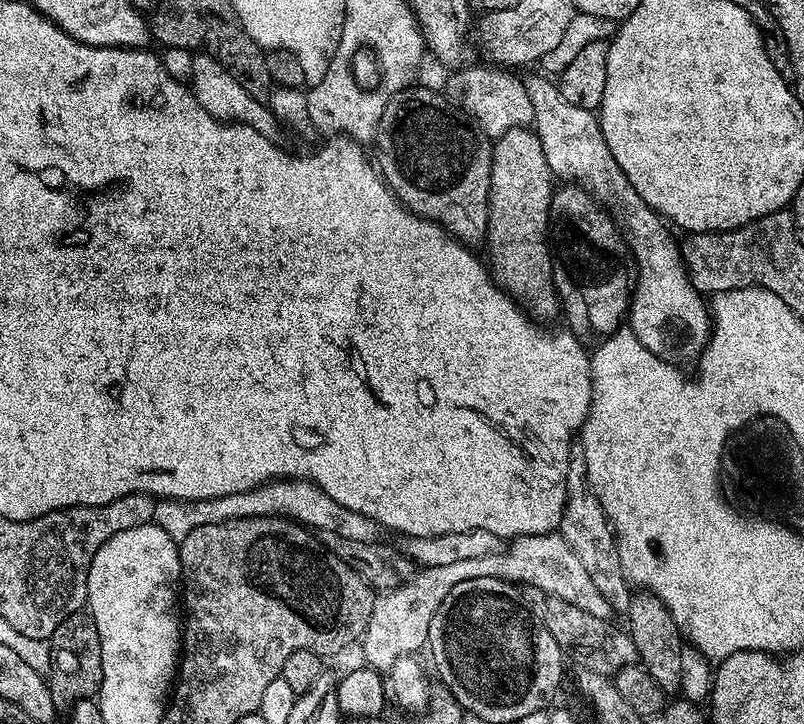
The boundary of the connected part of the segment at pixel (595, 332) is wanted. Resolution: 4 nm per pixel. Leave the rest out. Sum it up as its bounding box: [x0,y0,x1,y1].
[548,183,630,346]

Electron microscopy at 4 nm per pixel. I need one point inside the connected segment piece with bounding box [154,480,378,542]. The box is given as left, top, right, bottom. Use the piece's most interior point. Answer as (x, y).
(272, 499)

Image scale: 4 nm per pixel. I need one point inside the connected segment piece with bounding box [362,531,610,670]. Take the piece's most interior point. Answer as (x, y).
(399, 626)

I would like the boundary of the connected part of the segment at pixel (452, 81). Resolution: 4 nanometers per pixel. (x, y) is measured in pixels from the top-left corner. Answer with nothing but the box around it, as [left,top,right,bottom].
[446,66,534,138]

